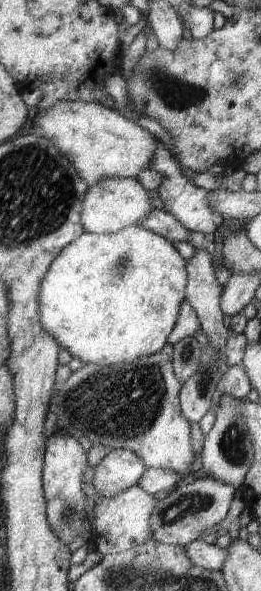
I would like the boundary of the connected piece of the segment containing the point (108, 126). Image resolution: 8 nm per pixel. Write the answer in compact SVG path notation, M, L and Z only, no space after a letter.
M60 101L54 107L36 113L34 129L35 134L46 137L72 161L78 175L90 187L100 179L135 178L152 165L154 151L161 144L147 129L98 102Z

